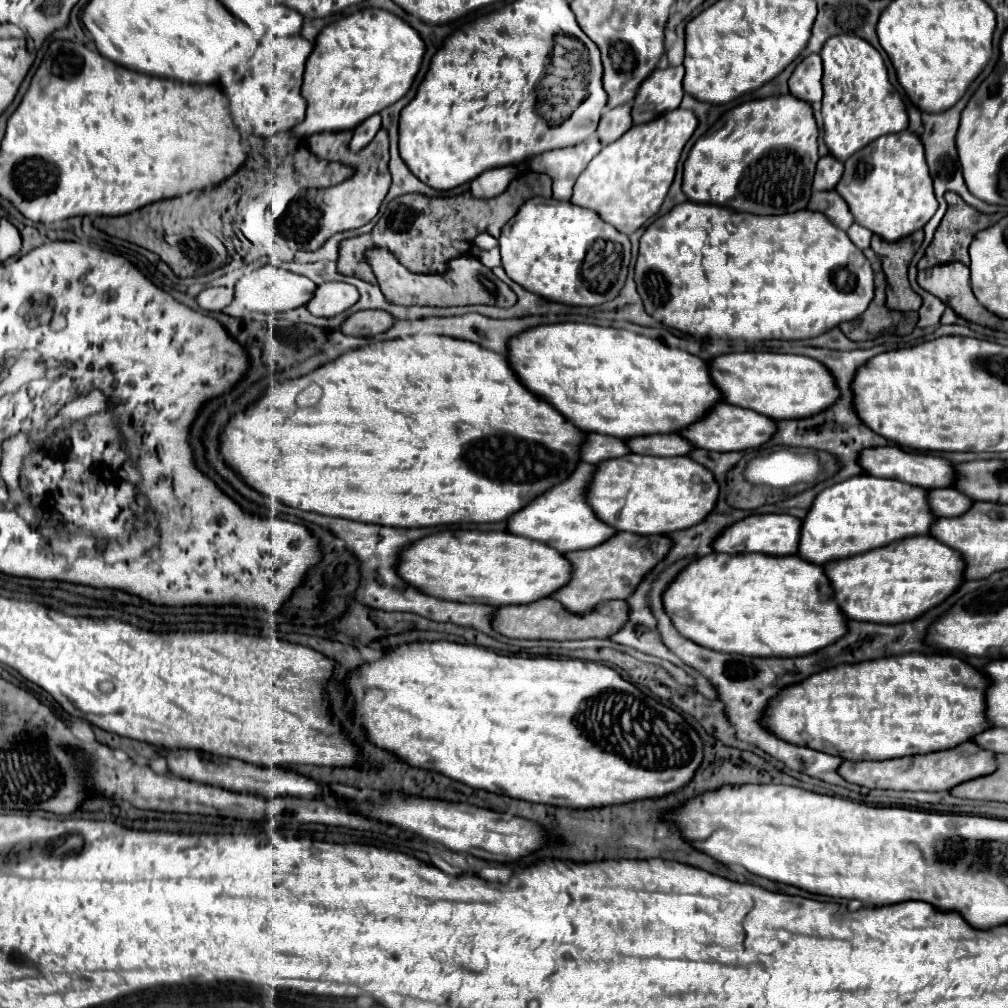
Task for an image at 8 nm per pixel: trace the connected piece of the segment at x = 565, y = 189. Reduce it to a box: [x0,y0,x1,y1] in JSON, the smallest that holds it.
[530,138,602,200]

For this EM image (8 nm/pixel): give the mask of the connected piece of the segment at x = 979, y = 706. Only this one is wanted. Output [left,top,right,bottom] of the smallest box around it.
[764,652,988,760]

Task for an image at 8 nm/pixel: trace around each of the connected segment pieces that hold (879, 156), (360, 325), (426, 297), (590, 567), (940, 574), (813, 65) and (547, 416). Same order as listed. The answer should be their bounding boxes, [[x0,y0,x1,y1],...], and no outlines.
[[836,130,938,242],[340,310,394,336],[366,248,516,306],[550,532,672,614],[824,536,964,624],[788,54,822,102],[218,334,584,528]]

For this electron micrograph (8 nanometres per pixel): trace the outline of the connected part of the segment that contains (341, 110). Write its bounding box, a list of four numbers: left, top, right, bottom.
[292,8,424,139]

